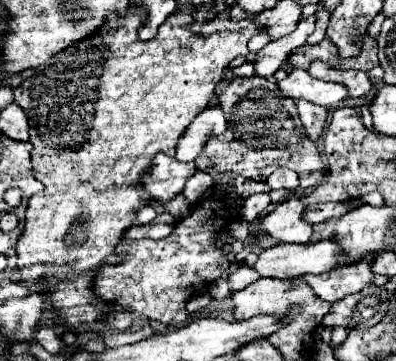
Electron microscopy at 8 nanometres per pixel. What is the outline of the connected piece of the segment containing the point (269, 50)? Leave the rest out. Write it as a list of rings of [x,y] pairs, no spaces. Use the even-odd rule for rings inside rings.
[[[314,16],[300,20],[292,34],[286,34],[284,38],[266,44],[254,58],[254,74],[270,78],[296,48],[306,44],[306,38],[314,32],[314,22],[316,22]]]

